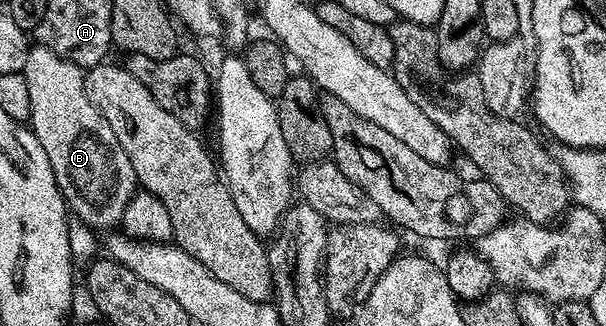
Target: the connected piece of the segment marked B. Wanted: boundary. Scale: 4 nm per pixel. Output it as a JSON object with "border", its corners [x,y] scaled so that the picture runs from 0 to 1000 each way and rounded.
{"border":[[[58,138],[50,147],[36,227],[41,261],[48,261],[48,387],[58,405],[61,433],[68,433],[68,457],[74,457],[81,506],[87,506],[91,552],[116,656],[125,660],[140,690],[163,715],[195,699],[203,681],[213,617],[224,592],[226,552],[213,479],[193,433],[193,408],[186,408],[180,371],[173,371],[173,359],[150,319],[147,298],[140,298],[139,209],[120,199],[120,187],[107,187],[107,175],[94,175],[94,163],[87,163],[79,144]]]}

